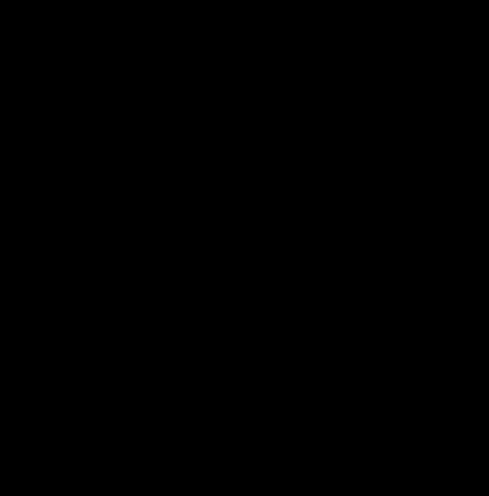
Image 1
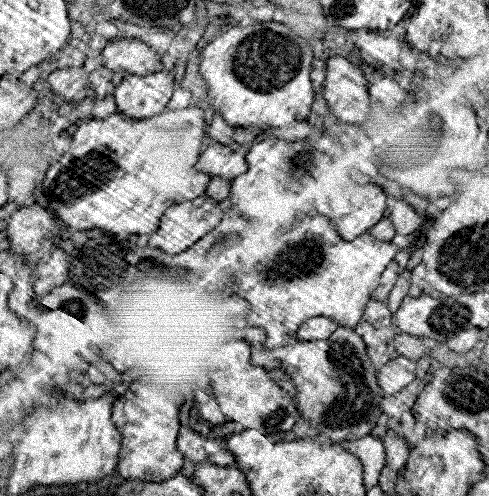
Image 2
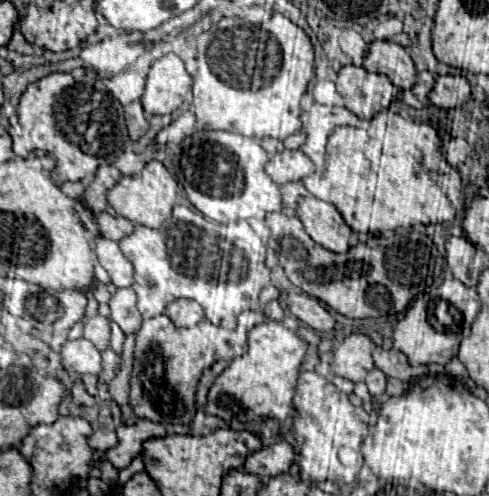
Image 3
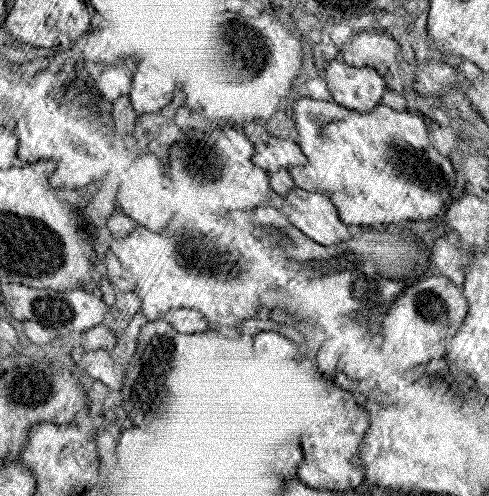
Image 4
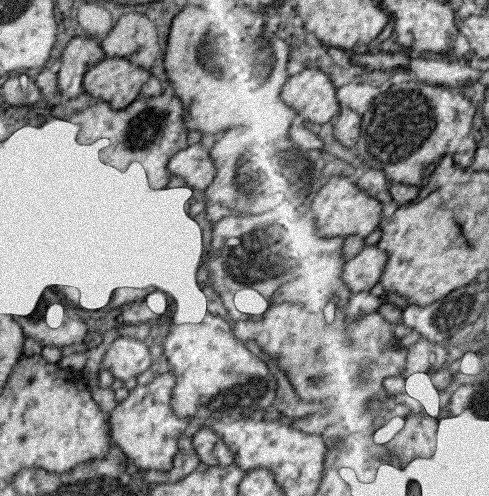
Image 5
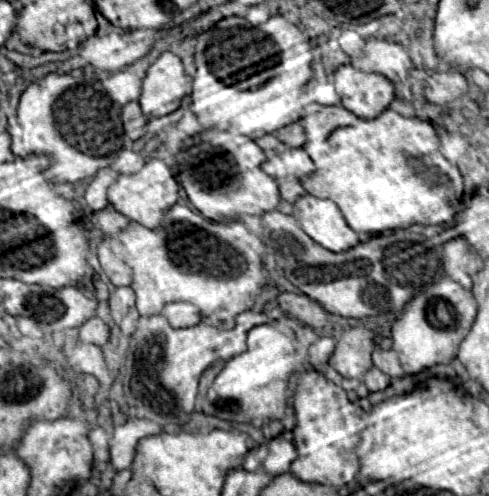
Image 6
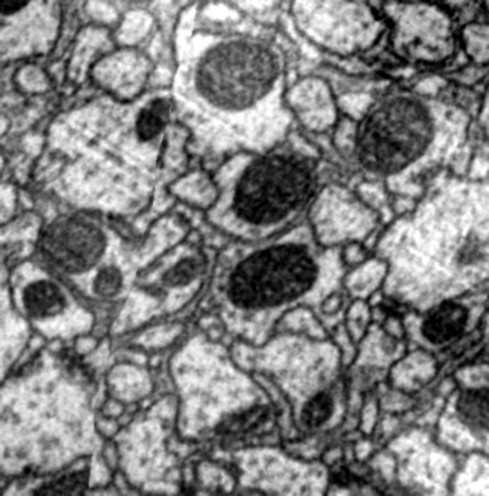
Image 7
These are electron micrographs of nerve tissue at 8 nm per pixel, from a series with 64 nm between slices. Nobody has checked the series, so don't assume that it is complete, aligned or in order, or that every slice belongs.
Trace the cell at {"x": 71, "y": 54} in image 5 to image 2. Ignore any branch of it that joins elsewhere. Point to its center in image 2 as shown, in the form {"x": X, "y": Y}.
{"x": 130, "y": 56}

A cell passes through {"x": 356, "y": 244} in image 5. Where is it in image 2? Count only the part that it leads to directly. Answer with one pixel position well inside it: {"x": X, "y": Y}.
{"x": 382, "y": 231}

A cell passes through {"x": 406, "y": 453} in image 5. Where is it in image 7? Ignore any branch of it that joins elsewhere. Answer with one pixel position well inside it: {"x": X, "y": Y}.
{"x": 423, "y": 468}

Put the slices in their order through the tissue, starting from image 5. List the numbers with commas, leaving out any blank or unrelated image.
5, 7, 3, 6, 4, 2

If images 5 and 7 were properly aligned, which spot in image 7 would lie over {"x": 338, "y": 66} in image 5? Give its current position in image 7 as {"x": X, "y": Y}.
{"x": 332, "y": 74}

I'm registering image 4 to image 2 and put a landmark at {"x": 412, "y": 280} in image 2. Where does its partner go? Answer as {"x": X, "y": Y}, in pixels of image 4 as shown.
{"x": 90, "y": 272}

